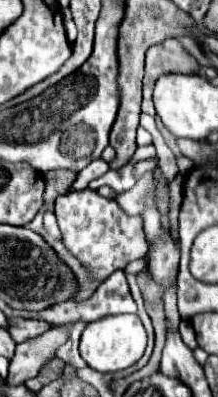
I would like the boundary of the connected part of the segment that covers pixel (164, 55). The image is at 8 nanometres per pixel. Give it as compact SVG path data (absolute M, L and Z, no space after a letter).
M168 39L160 45L154 45L146 51L146 73L144 73L144 101L142 111L148 115L156 115L154 103L152 103L152 89L158 77L166 73L198 73L200 63L196 57L192 57L178 39Z

